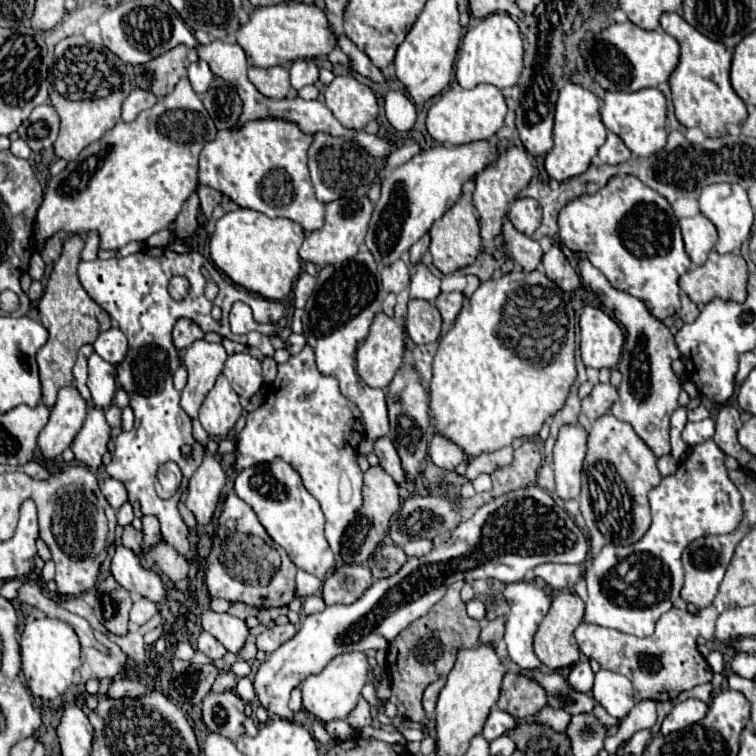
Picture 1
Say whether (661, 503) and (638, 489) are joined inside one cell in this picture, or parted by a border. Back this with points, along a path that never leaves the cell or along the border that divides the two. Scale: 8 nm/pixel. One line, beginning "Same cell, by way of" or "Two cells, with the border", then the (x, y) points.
Two cells, with the border (600, 551), (602, 547), (609, 544), (617, 546), (633, 545), (644, 537), (651, 525), (651, 507), (648, 493), (655, 486), (660, 485), (663, 478)

